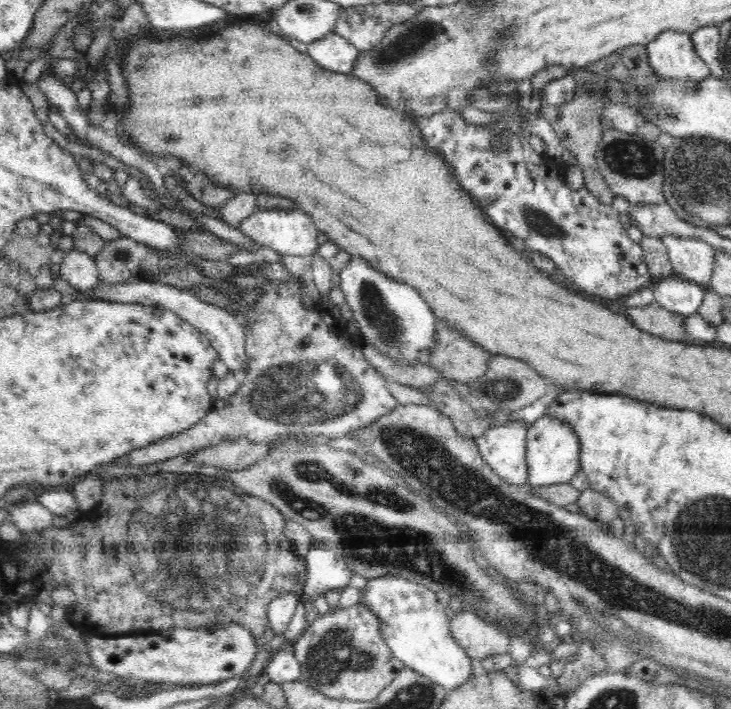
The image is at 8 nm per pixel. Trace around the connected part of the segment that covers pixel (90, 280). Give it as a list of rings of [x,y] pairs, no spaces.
[[[76,250],[65,254],[59,276],[80,291],[93,289],[100,283],[95,258]]]

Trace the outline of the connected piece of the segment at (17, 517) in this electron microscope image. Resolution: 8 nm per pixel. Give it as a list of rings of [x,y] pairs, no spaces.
[[[37,500],[12,506],[9,511],[10,520],[24,533],[42,532],[53,523],[55,514],[52,514]]]

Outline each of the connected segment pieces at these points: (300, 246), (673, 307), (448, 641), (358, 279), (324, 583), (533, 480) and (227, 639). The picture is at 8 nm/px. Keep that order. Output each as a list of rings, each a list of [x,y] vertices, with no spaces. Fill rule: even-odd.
[[[255,210],[239,223],[239,231],[244,232],[258,244],[272,248],[279,255],[300,256],[310,259],[318,251],[318,228],[313,219],[305,212],[280,210]]]
[[[679,277],[658,279],[651,286],[656,303],[684,317],[697,314],[707,289]]]
[[[386,575],[367,579],[360,603],[369,608],[380,621],[381,635],[406,667],[426,676],[448,692],[466,684],[473,677],[477,665],[458,646],[450,630],[450,619],[433,590],[402,577]]]
[[[356,256],[351,258],[339,275],[339,287],[343,290],[345,302],[353,312],[352,320],[365,343],[371,344],[380,354],[395,362],[429,362],[430,348],[434,348],[440,321],[414,287],[378,272],[362,257]]]
[[[314,545],[305,554],[307,579],[301,593],[299,604],[301,609],[308,605],[311,598],[326,593],[328,590],[343,590],[348,586],[354,574],[345,560],[327,547]]]
[[[545,412],[527,430],[526,461],[530,486],[545,487],[551,484],[570,483],[570,480],[581,472],[580,439],[568,423]]]
[[[226,622],[214,624],[212,628],[168,628],[146,636],[100,637],[86,635],[84,638],[94,668],[119,677],[138,678],[146,683],[174,685],[206,685],[227,681],[241,676],[250,669],[258,652],[252,633],[239,624]]]

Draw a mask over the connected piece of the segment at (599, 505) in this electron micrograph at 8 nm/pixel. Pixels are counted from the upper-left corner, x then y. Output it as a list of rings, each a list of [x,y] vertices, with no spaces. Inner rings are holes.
[[[592,489],[581,492],[574,505],[578,506],[578,512],[586,518],[601,522],[606,526],[612,526],[612,521],[619,517],[619,506],[613,500]]]

